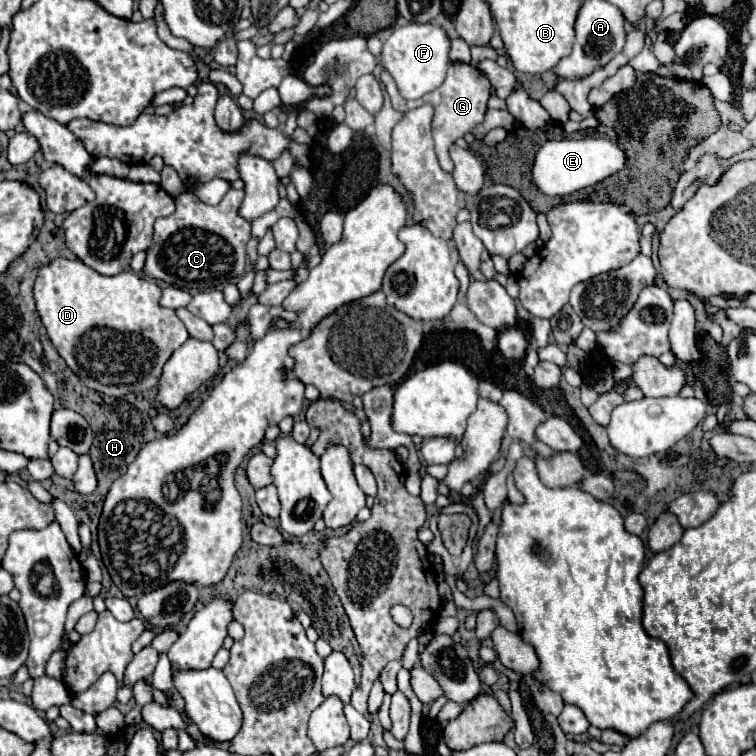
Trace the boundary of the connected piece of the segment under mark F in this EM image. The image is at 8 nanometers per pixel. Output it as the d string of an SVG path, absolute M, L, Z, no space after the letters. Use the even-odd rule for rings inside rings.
M406 24L396 28L392 36L384 42L380 62L386 72L394 78L398 92L406 100L418 100L424 94L432 92L444 82L446 70L450 66L450 38L442 26L436 24Z

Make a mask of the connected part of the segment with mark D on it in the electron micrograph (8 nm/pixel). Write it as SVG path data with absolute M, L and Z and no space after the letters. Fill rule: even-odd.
M56 258L48 266L40 268L34 284L34 298L42 324L46 326L54 348L70 366L70 370L76 372L88 388L108 396L118 398L130 392L154 388L166 360L190 338L176 312L172 308L160 306L162 288L154 280L136 276L132 270L124 270L116 276L102 276L80 260Z

